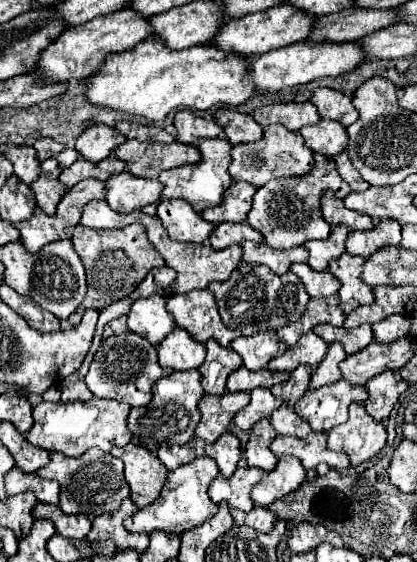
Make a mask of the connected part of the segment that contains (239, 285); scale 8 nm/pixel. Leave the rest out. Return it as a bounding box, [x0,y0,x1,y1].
[209,261,309,335]

